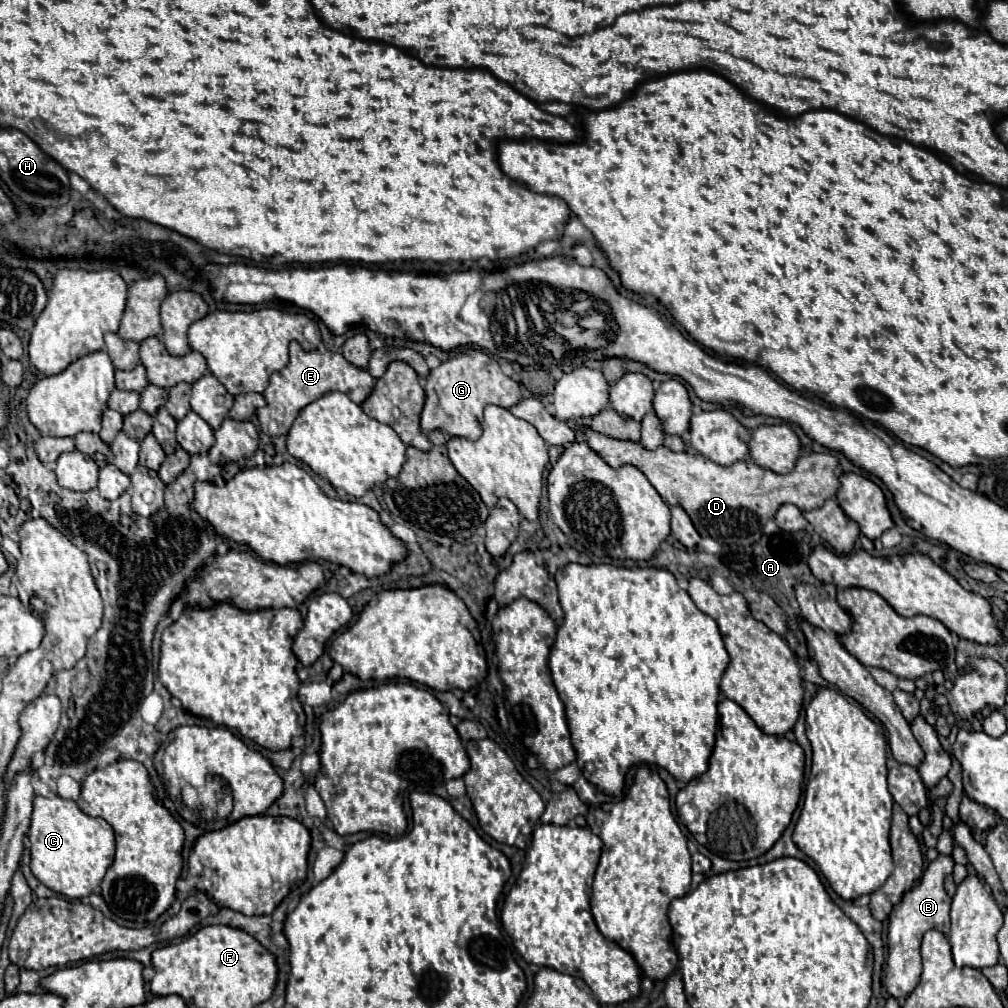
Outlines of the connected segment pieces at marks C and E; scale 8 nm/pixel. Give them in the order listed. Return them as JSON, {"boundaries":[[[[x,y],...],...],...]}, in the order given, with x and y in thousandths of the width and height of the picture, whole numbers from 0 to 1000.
{"boundaries":[[[[37,790],[31,808],[31,865],[47,881],[66,889],[84,891],[100,877],[114,847],[114,825],[102,812],[86,810],[74,794],[61,790]]],[[[291,337],[289,339],[289,359],[281,367],[269,371],[267,383],[261,389],[261,393],[265,397],[265,403],[255,407],[255,413],[257,413],[257,419],[259,419],[259,427],[263,431],[267,431],[267,433],[285,431],[289,421],[291,421],[291,417],[295,415],[297,407],[303,405],[307,399],[318,395],[322,389],[328,389],[328,387],[342,389],[350,399],[358,401],[366,393],[366,387],[370,385],[370,379],[372,379],[372,375],[366,371],[366,367],[344,359],[340,355],[340,351],[328,349],[328,347],[303,349],[297,343],[297,339]]]]}

